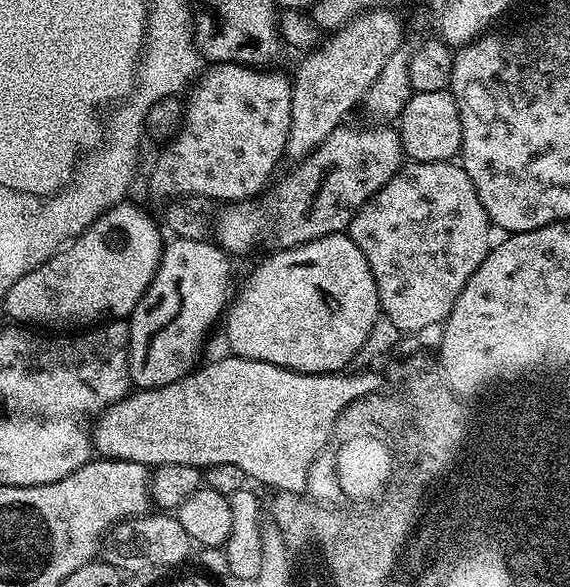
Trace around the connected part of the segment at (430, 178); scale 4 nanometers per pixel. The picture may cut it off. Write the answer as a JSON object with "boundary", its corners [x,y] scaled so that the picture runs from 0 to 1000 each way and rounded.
{"boundary":[[[712,273],[705,279],[704,290],[625,363],[619,370],[619,378],[612,382],[609,402],[626,416],[630,428],[637,428],[637,434],[658,468],[661,501],[668,511],[668,530],[674,545],[679,543],[693,559],[705,560],[705,569],[732,571],[737,560],[753,560],[758,554],[761,557],[772,555],[781,542],[786,540],[791,523],[798,523],[798,509],[805,509],[819,475],[826,475],[826,468],[833,468],[840,448],[847,448],[847,441],[860,428],[858,390],[861,392],[861,378],[847,346],[840,346],[840,332],[833,325],[833,312],[826,312],[826,298],[819,298],[819,291],[807,278],[800,273],[772,274],[770,278]]]}

